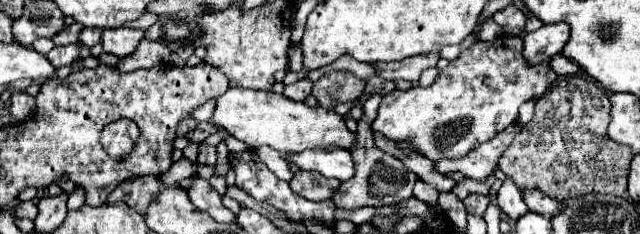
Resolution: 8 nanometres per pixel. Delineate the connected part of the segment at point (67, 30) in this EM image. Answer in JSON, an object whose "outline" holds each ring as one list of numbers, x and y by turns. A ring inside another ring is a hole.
{"outline":[[72,22,70,26,64,26,62,32,58,32,58,34,52,36,54,46,66,46,66,44,74,44,74,42,78,42,78,34,80,34,80,30,82,30,82,24,78,24,78,22]]}

